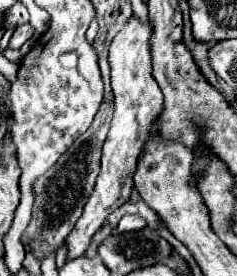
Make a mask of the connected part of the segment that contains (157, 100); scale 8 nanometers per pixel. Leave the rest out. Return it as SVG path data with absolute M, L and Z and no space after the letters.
M136 16L126 22L124 30L112 40L110 44L110 76L112 76L112 90L114 90L114 118L108 138L102 150L102 170L98 174L96 186L92 196L88 198L80 220L76 222L74 230L68 236L68 260L78 258L86 252L94 232L106 222L108 214L122 206L130 192L132 192L132 174L136 172L138 156L148 140L148 132L152 130L156 118L162 112L162 94L152 78L152 60L148 56L148 38L150 38L150 24L140 24Z

